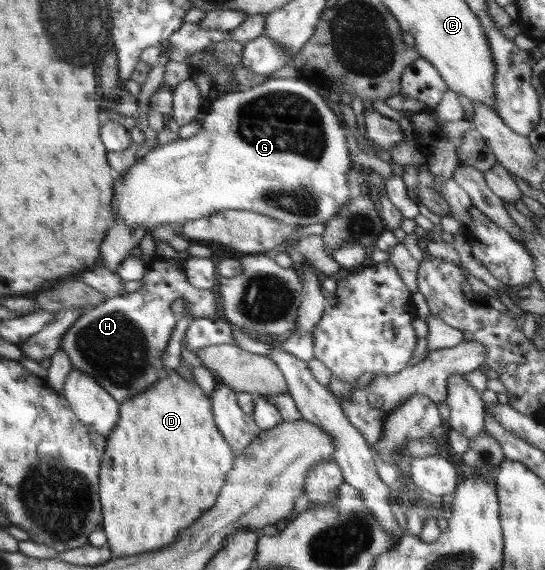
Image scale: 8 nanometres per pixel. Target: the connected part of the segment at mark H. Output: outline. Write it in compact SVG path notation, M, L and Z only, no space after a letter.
M159 258L148 265L141 281L144 286L140 290L128 294L124 293L122 296L108 296L100 305L84 312L68 328L68 331L65 331L59 343L59 350L69 355L73 369L97 379L98 383L110 395L113 395L113 399L118 401L119 405L134 396L138 396L138 394L146 392L146 390L150 390L158 382L158 373L167 370L162 365L163 354L177 325L177 316L170 310L172 301L180 296L186 298L190 313L194 318L216 315L216 298L218 295L215 289L198 289L190 285L183 267L180 270L173 263Z

